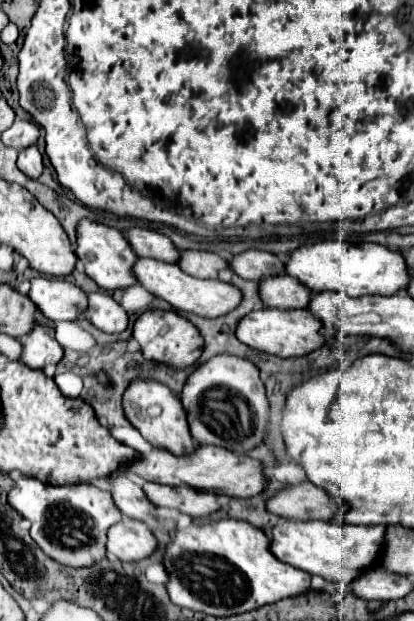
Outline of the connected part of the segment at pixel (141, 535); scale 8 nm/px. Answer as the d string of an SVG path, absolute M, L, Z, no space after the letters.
M123 517L107 531L107 553L121 561L139 561L149 557L157 541L147 523Z

